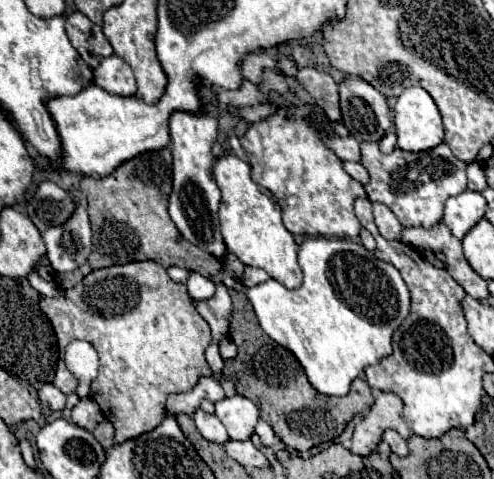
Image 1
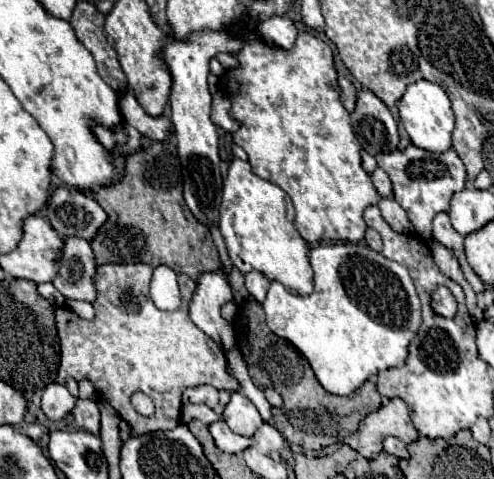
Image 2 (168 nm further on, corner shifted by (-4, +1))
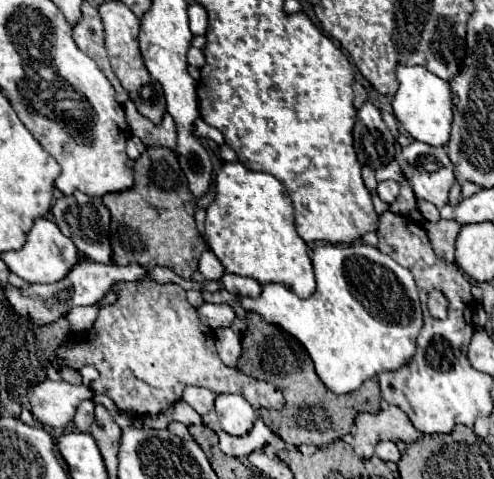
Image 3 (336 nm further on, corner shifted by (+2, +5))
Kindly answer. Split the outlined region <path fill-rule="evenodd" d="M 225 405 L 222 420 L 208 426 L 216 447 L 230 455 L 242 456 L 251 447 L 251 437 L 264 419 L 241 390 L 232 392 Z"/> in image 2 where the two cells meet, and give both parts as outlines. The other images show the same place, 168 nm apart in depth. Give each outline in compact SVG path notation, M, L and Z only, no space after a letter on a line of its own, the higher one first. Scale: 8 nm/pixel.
M241 390L232 392L229 403L225 405L222 420L233 433L251 438L253 433L261 427L264 419L259 410Z
M218 420L208 426L214 439L216 447L230 455L242 456L243 452L251 447L251 438L233 433L225 423L225 420Z

